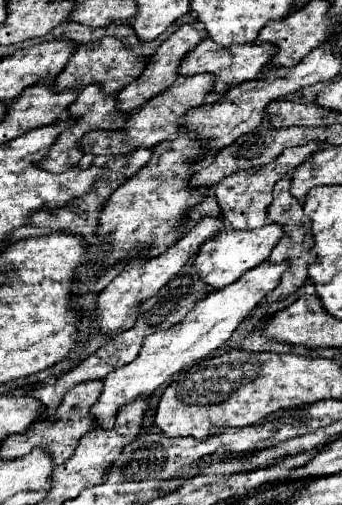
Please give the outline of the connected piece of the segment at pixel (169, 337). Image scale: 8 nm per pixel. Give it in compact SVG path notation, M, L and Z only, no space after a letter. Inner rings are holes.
M265 261L257 265L257 269L245 273L245 277L237 281L237 285L227 285L225 289L211 291L205 299L195 303L195 307L185 315L181 323L149 335L143 341L139 355L131 363L111 371L103 381L103 391L91 409L95 413L95 425L103 429L113 427L115 413L119 407L135 401L139 395L151 395L167 377L181 371L183 367L195 365L197 361L205 359L211 351L221 347L237 329L237 325L257 307L257 303L279 285L279 277L287 267L289 263L273 265Z

